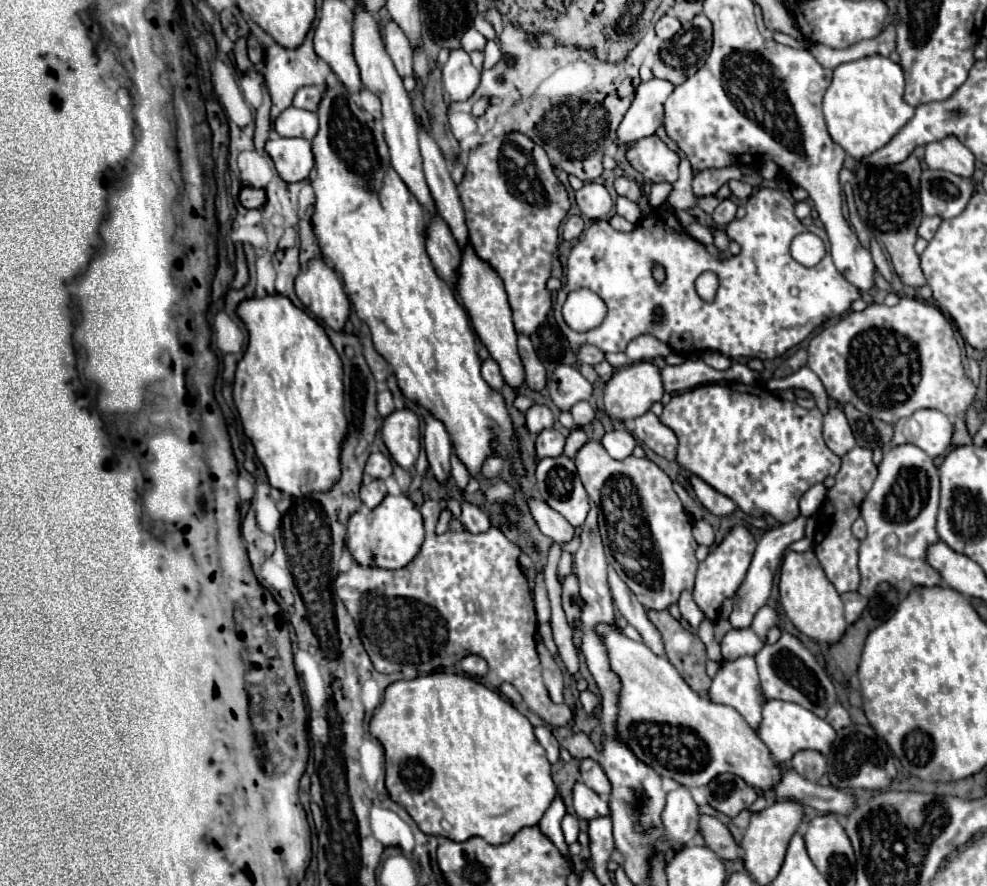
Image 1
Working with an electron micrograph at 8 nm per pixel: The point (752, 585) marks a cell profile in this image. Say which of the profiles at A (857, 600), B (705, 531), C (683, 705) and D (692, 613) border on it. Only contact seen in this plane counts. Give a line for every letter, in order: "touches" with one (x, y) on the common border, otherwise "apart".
A: apart
B: apart
C: apart
D: apart

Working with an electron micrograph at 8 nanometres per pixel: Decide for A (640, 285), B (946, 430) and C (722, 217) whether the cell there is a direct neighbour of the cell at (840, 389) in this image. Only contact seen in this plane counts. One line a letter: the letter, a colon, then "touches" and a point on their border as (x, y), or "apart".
A: touches (842, 316)
B: touches (926, 408)
C: apart

